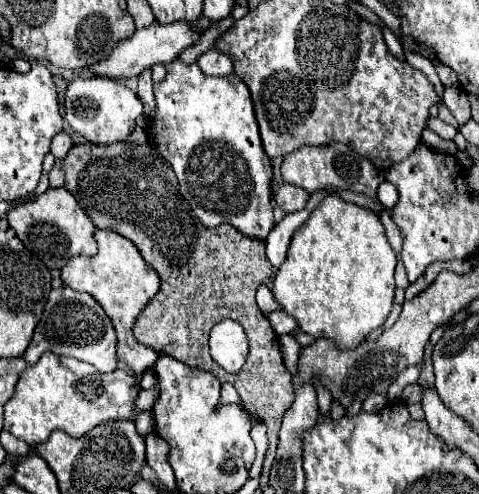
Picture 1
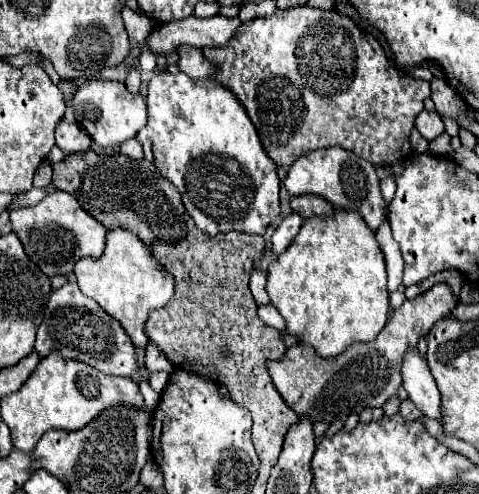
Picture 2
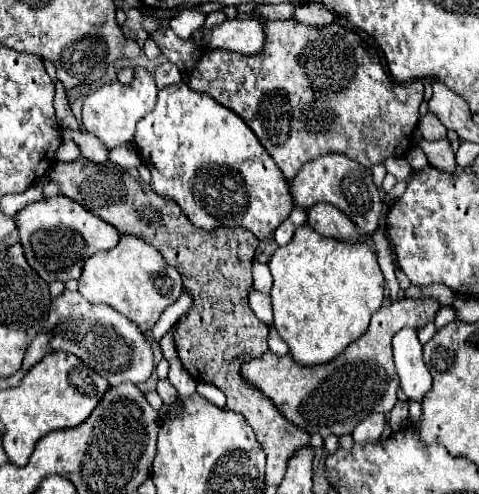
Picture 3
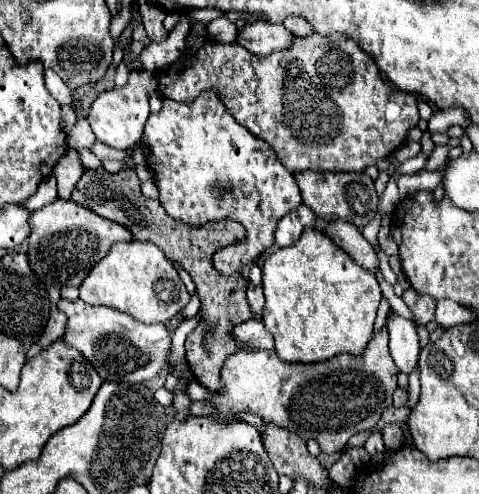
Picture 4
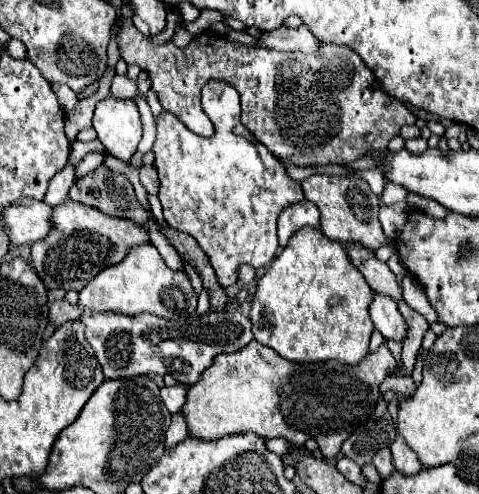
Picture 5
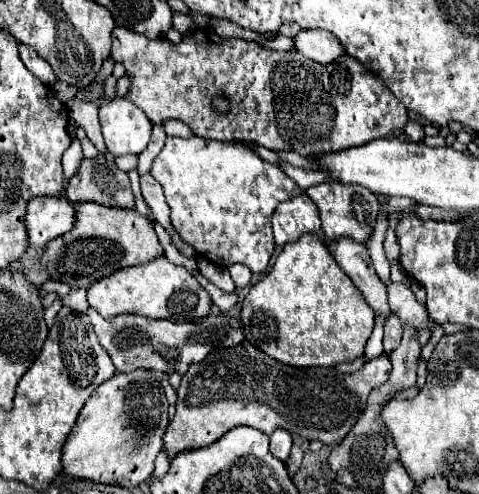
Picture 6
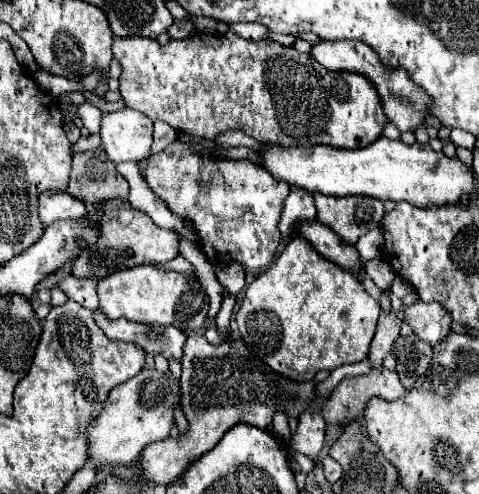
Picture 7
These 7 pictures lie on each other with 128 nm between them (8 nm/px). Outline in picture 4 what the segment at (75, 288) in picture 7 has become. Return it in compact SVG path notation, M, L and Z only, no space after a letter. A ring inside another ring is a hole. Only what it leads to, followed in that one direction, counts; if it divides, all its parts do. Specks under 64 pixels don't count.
M54 306L54 308L50 310L50 320L48 320L46 330L44 330L44 334L40 336L38 344L40 344L42 348L48 348L54 340L58 340L58 338L64 334L66 322L68 322L68 316L66 316L62 310L58 310L58 308Z

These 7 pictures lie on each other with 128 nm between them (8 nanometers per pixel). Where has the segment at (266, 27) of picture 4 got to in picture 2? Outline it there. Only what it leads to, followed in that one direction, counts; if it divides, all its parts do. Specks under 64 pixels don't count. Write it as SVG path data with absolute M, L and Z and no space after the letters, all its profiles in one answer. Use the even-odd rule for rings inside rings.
M188 16L178 22L168 22L160 26L150 38L148 46L154 54L170 54L174 52L180 44L196 46L196 48L222 48L226 46L234 36L240 26L240 18L224 18L224 16L212 16L212 18L194 18Z

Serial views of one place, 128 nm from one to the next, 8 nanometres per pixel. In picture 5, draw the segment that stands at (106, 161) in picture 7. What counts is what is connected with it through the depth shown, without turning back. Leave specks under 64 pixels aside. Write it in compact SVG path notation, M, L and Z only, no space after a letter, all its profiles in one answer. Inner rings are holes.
M104 164L92 174L78 178L70 188L70 200L94 206L108 216L128 218L146 226L146 212L134 196L134 188L124 174L114 174Z

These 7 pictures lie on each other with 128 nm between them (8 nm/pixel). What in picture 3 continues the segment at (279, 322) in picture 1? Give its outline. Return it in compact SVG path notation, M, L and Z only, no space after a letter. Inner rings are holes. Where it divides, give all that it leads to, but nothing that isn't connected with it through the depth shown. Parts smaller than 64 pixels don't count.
M256 288L250 290L250 308L254 310L254 314L264 322L264 324L272 324L272 304L270 304L270 296L258 292Z

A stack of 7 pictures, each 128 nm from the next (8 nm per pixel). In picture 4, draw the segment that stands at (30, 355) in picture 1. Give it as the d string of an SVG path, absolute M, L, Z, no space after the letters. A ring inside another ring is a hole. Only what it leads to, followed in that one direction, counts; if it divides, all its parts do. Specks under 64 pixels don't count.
M60 300L58 308L68 316L64 342L78 348L94 364L102 380L140 384L154 378L160 370L168 368L174 376L194 382L194 374L190 372L186 360L180 364L170 364L172 332L166 324L142 324L124 312L108 306L90 306L82 300Z

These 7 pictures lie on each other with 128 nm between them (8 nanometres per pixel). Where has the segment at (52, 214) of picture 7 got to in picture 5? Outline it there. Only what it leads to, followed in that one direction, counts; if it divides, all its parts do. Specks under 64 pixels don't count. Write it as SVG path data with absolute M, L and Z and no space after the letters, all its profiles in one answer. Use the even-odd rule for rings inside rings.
M24 198L12 204L4 214L4 224L8 224L8 236L14 246L34 244L48 236L52 228L52 208L44 200Z

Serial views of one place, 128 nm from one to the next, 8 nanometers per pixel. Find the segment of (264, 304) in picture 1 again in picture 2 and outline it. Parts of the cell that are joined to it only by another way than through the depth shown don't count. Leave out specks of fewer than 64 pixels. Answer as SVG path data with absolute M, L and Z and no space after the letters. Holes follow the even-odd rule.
M254 268L252 270L252 276L250 276L250 290L252 290L254 300L258 304L268 304L270 302L270 296L266 292L266 282L268 282L266 272L260 270L260 268Z

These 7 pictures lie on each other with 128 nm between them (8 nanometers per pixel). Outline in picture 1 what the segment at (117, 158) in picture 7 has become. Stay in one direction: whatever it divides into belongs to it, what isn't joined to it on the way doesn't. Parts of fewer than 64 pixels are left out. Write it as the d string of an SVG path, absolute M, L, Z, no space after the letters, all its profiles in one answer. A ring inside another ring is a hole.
M102 76L76 78L74 82L70 82L64 106L64 118L80 136L84 136L92 144L114 144L126 140L134 132L136 122L144 116L144 106L130 88L126 88L118 80Z

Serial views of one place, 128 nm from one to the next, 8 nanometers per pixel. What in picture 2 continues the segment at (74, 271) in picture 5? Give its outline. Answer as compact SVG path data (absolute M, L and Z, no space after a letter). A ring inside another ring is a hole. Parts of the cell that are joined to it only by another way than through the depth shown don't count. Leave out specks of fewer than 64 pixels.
M62 190L48 194L34 206L10 210L10 222L16 236L24 244L28 258L50 278L58 274L68 276L80 258L100 256L106 246L108 230L96 218L84 212L72 194Z

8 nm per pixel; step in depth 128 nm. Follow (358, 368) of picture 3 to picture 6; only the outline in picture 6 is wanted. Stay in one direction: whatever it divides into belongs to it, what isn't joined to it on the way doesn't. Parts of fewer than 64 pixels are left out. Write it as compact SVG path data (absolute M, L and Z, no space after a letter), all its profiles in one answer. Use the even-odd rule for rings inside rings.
M240 342L232 348L216 348L202 362L190 364L188 372L182 376L178 388L178 404L172 422L164 434L164 452L168 458L178 456L184 450L204 448L220 440L228 430L236 426L252 426L264 434L272 434L276 428L286 428L296 432L302 440L320 440L328 446L338 444L350 432L358 416L366 408L368 394L382 386L390 378L390 360L386 354L366 362L354 374L338 374L334 368L288 368L254 348L250 342Z

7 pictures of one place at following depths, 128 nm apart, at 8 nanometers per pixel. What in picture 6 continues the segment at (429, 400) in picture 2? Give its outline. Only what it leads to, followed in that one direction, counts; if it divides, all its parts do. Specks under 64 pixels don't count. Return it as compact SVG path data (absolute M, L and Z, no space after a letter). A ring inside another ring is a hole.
M348 238L326 242L326 246L332 252L338 266L352 278L356 288L364 294L366 302L374 308L374 312L386 318L390 314L386 300L386 286L380 282L380 278L372 268L368 248Z

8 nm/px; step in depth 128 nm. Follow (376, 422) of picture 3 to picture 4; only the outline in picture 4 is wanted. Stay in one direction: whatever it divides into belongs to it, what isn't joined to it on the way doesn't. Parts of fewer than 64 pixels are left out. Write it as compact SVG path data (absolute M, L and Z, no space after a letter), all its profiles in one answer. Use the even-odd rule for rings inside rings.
M372 432L370 438L366 440L364 448L366 448L366 452L368 452L370 456L378 456L378 454L382 454L386 448L384 448L384 442L382 442L380 432Z

